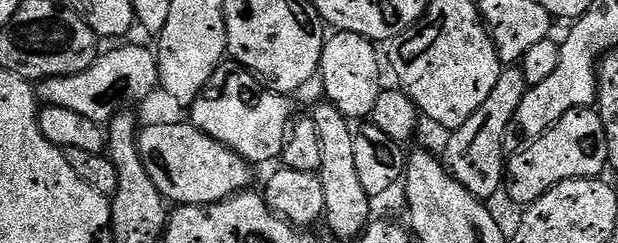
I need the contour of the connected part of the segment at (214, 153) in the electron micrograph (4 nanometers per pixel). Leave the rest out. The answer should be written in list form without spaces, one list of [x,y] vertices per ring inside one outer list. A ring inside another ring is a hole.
[[[189,121],[183,123],[154,123],[151,127],[143,126],[138,132],[138,148],[140,157],[144,157],[144,167],[156,187],[160,189],[162,198],[174,205],[208,205],[231,199],[240,195],[251,186],[255,168],[232,149],[213,139]]]

